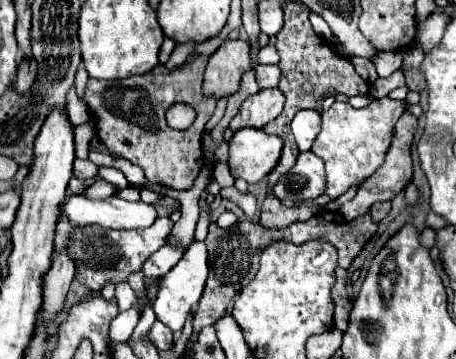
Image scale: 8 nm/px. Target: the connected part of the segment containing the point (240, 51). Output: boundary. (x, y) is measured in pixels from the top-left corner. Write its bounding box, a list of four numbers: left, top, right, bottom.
[202,39,252,99]

